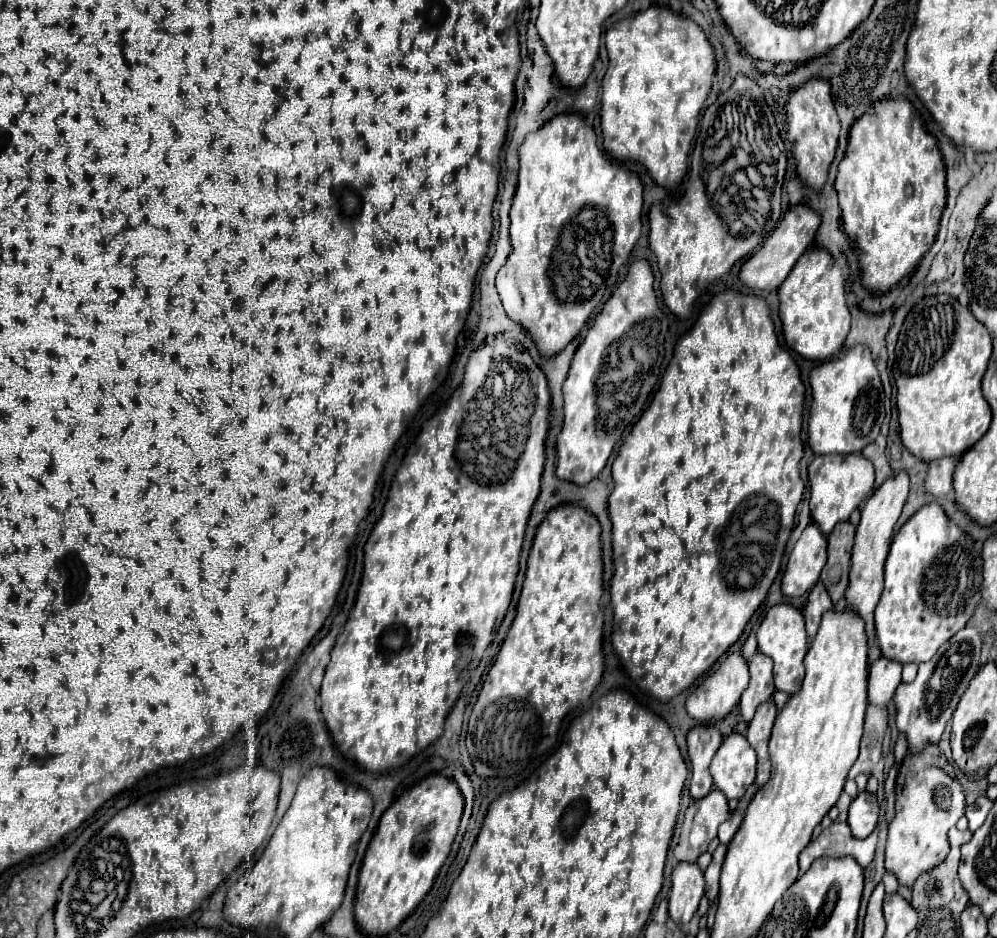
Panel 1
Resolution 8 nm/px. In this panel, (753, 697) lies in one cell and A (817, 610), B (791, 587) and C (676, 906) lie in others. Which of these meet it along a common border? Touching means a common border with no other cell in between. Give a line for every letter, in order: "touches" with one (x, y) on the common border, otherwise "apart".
A: apart
B: apart
C: apart

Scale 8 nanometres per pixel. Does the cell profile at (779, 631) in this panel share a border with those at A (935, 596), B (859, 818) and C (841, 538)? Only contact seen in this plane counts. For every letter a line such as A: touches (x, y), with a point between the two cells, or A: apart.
A: apart
B: apart
C: apart

